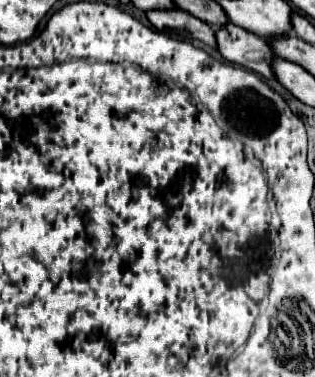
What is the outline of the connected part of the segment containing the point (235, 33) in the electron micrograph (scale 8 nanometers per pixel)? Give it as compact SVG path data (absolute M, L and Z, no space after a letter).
M225 25L215 31L217 39L217 51L221 57L229 63L237 63L241 67L247 67L267 79L273 79L271 71L271 59L275 57L267 41L261 37L255 37L255 33L247 33L245 29L239 29L239 25Z

